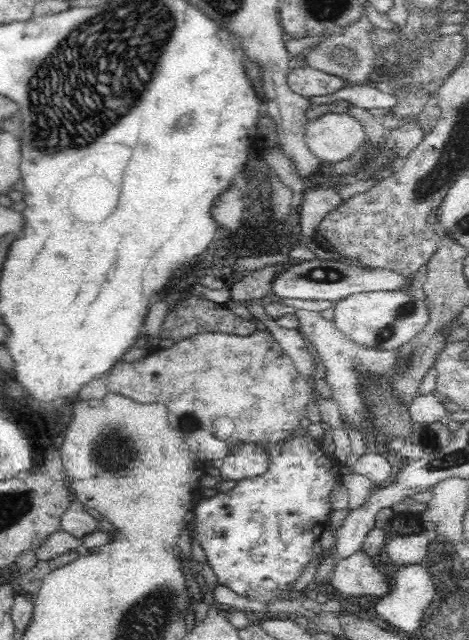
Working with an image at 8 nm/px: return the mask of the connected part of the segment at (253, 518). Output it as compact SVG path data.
M309 434L292 436L283 444L280 454L272 458L268 472L262 476L244 478L226 492L216 490L200 495L192 508L196 515L194 529L218 584L240 596L258 598L268 592L283 590L298 576L301 566L317 548L320 536L329 528L328 520L332 512L329 492L340 479L330 470L341 465L322 451L320 446L321 442Z

